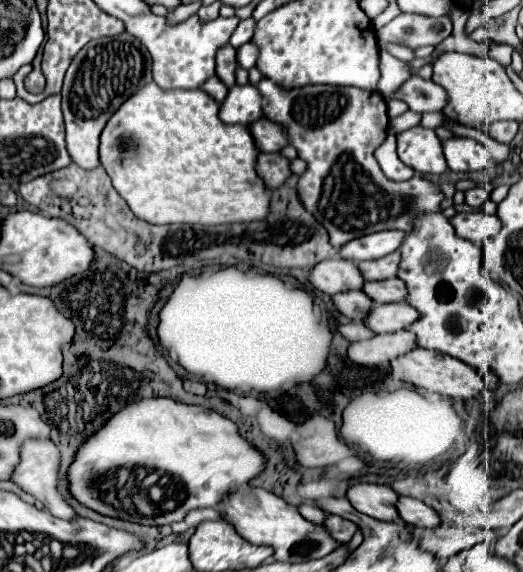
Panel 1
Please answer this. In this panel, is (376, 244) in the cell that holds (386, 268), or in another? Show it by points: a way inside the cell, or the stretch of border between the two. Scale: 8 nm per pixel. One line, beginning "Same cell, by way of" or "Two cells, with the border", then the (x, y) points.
Two cells, with the border (357, 263), (379, 260), (384, 258), (384, 256), (388, 257), (390, 254), (393, 254), (394, 252), (399, 253)

